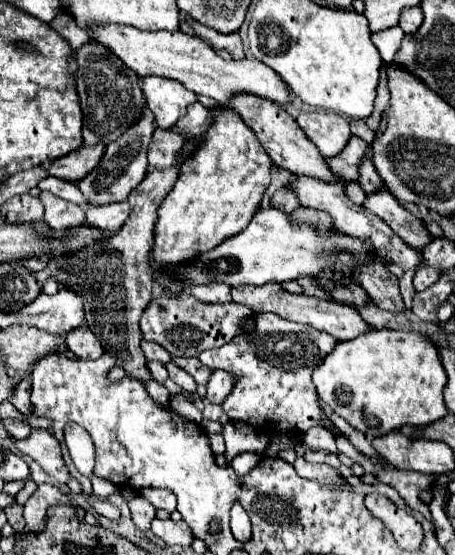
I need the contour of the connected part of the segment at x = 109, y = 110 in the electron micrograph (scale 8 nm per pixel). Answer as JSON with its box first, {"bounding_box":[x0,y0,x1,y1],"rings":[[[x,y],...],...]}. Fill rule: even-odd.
{"bounding_box":[76,43,144,147],"rings":[[[84,43],[76,51],[78,73],[76,73],[76,91],[82,107],[82,137],[84,145],[92,147],[96,143],[114,143],[128,127],[136,125],[140,115],[144,113],[144,95],[140,89],[140,77],[134,71],[124,67],[122,59],[116,59],[108,47],[100,47],[100,43]]]}

